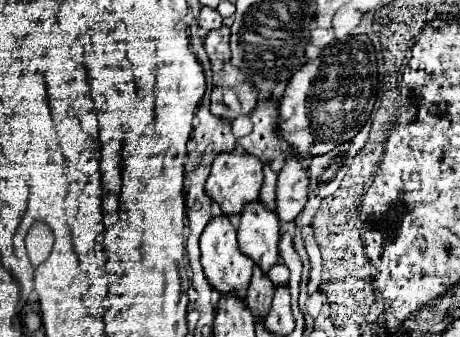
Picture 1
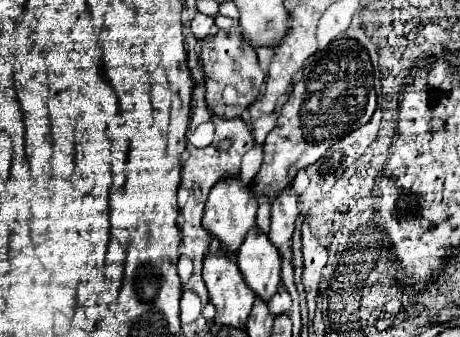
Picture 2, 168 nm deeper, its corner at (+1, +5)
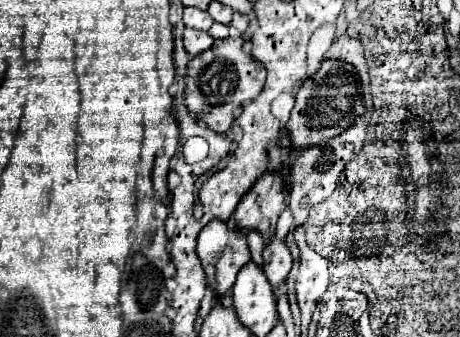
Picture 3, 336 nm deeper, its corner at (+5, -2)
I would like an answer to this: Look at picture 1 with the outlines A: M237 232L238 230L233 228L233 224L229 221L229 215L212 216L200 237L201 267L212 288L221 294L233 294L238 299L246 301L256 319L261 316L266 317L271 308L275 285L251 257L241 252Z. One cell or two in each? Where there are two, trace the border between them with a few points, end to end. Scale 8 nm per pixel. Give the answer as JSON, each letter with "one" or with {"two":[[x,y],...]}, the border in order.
{"A":{"two":[[254,263],[251,267],[251,276],[244,299]]}}

